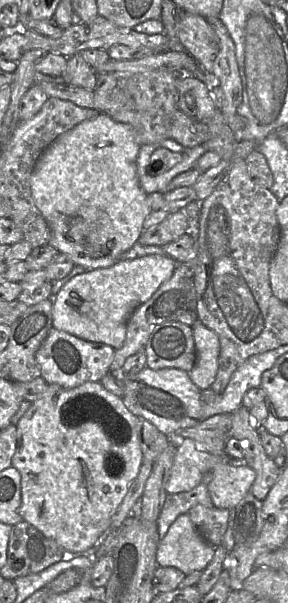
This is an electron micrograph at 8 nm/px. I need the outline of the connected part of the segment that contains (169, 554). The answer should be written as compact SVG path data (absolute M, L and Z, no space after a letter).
M181 514L159 541L157 565L177 568L185 575L203 572L214 553L215 547L202 537L189 514Z

